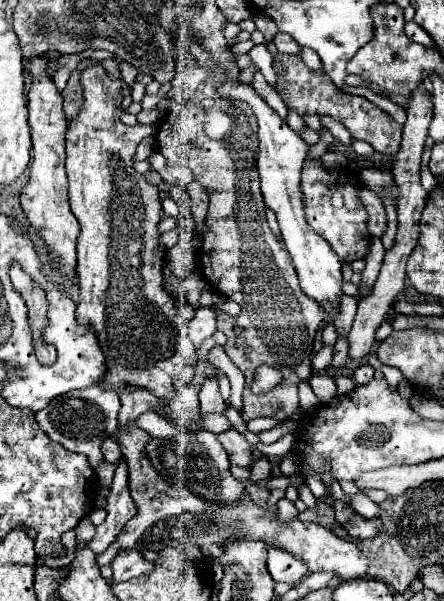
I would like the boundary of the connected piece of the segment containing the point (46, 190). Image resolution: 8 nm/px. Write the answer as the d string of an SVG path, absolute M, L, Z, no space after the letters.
M35 57L31 61L31 75L35 77L29 95L29 127L33 139L33 163L29 167L29 183L21 191L21 207L27 215L27 221L39 229L43 241L51 249L51 257L59 263L59 271L67 277L73 277L77 255L77 235L79 223L69 209L69 191L67 191L67 175L65 175L65 133L67 133L67 117L63 113L63 99L55 89L53 81L47 77L47 61L43 57Z

